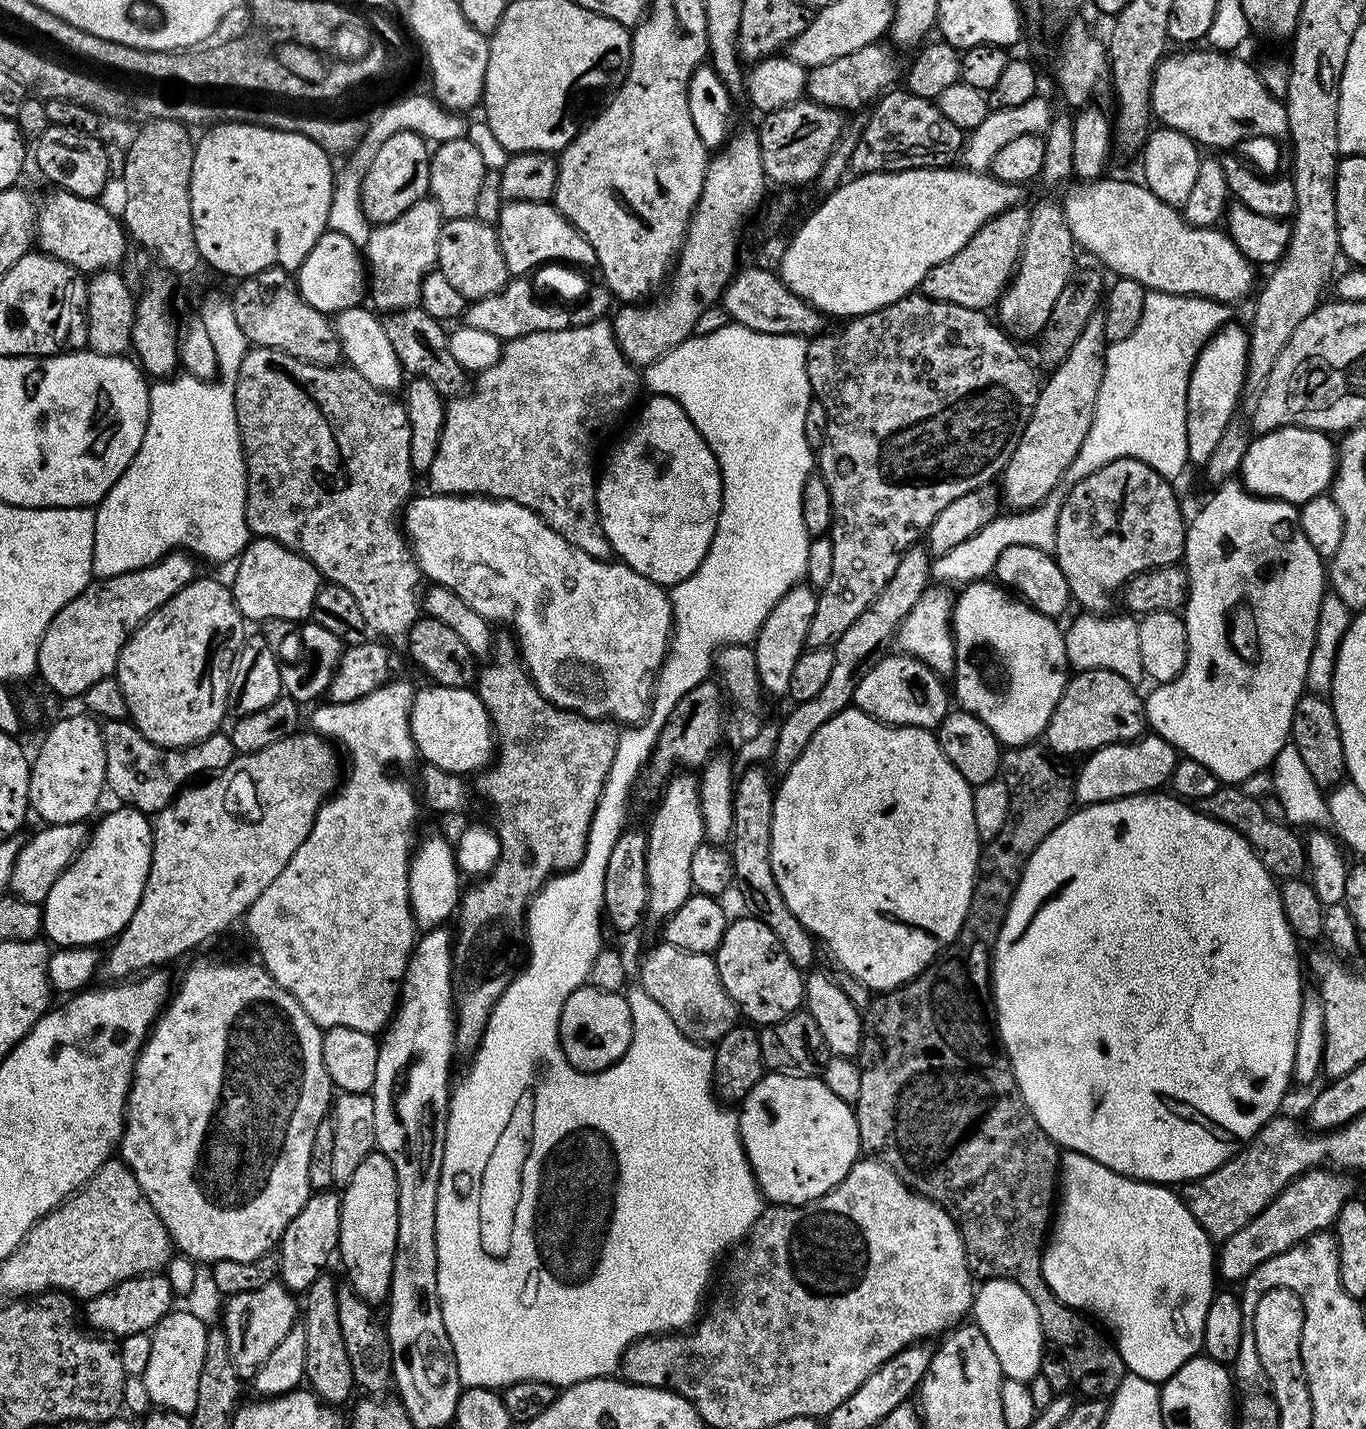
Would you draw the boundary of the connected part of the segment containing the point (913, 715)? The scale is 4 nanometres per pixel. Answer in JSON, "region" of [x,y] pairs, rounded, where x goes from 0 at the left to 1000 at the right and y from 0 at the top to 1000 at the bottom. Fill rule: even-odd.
{"region":[[[645,458],[637,470],[630,475],[624,486],[624,493],[646,507],[680,511],[687,509],[690,502],[693,502],[695,498],[695,484],[691,482],[688,477],[690,476],[689,471],[678,466],[678,463],[671,459],[650,458]]]}

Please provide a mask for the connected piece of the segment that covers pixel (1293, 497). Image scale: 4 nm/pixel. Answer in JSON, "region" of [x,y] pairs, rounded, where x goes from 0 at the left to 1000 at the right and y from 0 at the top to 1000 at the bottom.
{"region":[[[936,300],[932,302],[923,302],[915,309],[912,321],[909,321],[906,335],[917,347],[928,347],[930,350],[940,350],[949,354],[959,348],[970,346],[975,341],[978,332],[980,314],[971,302],[963,302],[960,300]]]}

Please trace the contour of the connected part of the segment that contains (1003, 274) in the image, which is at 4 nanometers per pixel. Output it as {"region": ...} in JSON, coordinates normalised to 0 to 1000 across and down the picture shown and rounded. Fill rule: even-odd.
{"region":[[[746,145],[739,146],[720,156],[698,181],[683,188],[682,193],[676,195],[676,206],[682,210],[695,210],[708,216],[725,216],[725,213],[727,215],[731,211],[734,202],[740,196],[744,184],[747,183],[747,169],[753,157],[753,148],[747,148]]]}

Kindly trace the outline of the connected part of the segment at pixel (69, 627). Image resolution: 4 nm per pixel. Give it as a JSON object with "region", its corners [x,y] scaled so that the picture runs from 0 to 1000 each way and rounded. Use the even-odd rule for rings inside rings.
{"region":[[[130,385],[119,390],[115,395],[95,399],[92,402],[68,405],[67,408],[63,410],[63,413],[57,416],[57,418],[48,421],[48,424],[45,424],[45,427],[40,430],[31,446],[27,458],[26,470],[29,474],[32,475],[33,480],[44,487],[59,488],[63,483],[66,483],[66,480],[69,480],[69,477],[75,477],[75,474],[83,472],[86,460],[89,458],[89,452],[97,446],[97,442],[104,435],[107,435],[107,432],[110,432],[113,427],[124,421],[124,418],[127,418],[130,413],[133,413],[141,406],[144,405],[143,394],[144,395],[144,393],[138,387]]]}

